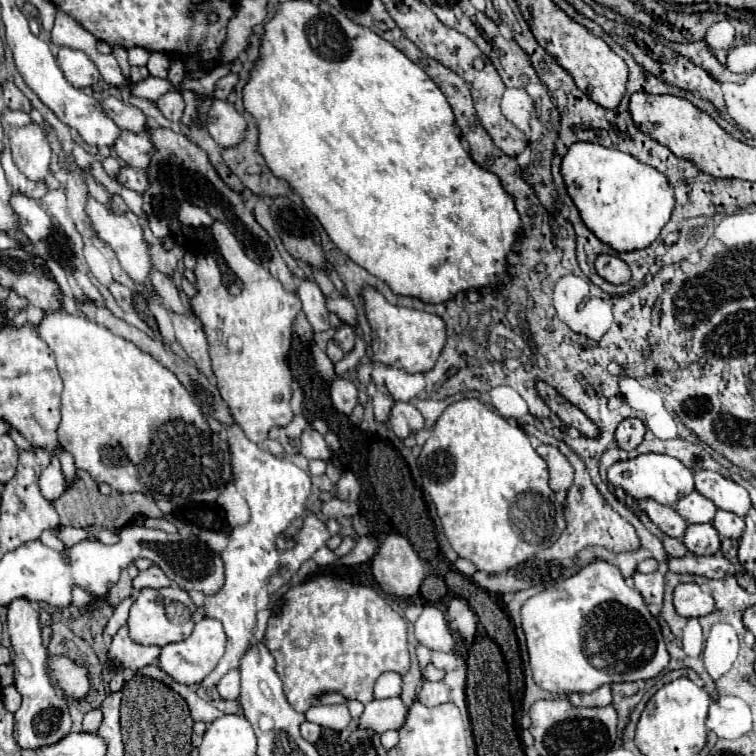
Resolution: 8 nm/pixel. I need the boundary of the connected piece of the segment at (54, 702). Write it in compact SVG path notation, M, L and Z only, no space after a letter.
M19 598L9 604L7 614L11 644L13 644L13 666L15 666L15 686L23 696L21 708L15 712L15 736L23 750L37 750L59 742L71 732L71 716L67 710L67 700L57 692L47 674L47 650L41 644L41 624L39 610L31 600Z

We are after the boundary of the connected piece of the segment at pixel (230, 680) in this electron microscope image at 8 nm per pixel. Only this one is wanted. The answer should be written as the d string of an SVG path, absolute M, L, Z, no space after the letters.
M231 670L227 672L221 682L217 684L217 690L221 694L221 698L225 700L237 700L239 698L239 672Z

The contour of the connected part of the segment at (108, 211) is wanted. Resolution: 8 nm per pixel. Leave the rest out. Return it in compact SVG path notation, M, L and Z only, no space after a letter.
M87 196L87 204L85 204L85 212L89 216L91 228L97 232L97 236L109 244L121 264L121 268L131 276L131 280L135 284L143 284L147 286L151 292L155 292L153 284L149 282L149 272L153 270L153 262L151 262L151 254L149 254L149 242L145 240L143 228L139 224L139 216L131 210L119 214L111 204L101 204L99 200L95 200L93 196Z

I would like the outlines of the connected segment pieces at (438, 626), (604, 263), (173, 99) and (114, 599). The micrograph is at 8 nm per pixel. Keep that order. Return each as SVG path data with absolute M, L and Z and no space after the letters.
M425 606L415 622L415 638L429 646L431 650L451 652L455 648L457 636L451 632L445 612L437 606Z
M601 254L595 260L595 270L601 278L605 278L611 284L623 284L631 278L631 270L627 268L627 264L621 258L609 254Z
M165 92L157 100L157 108L165 114L165 118L181 120L183 110L185 110L185 102L183 102L183 96L179 92Z
M123 572L123 574L121 574L121 578L119 578L119 582L117 582L117 584L109 590L107 600L109 600L109 604L117 606L123 598L131 596L131 592L133 592L133 586L131 586L131 576L129 576L127 572Z

